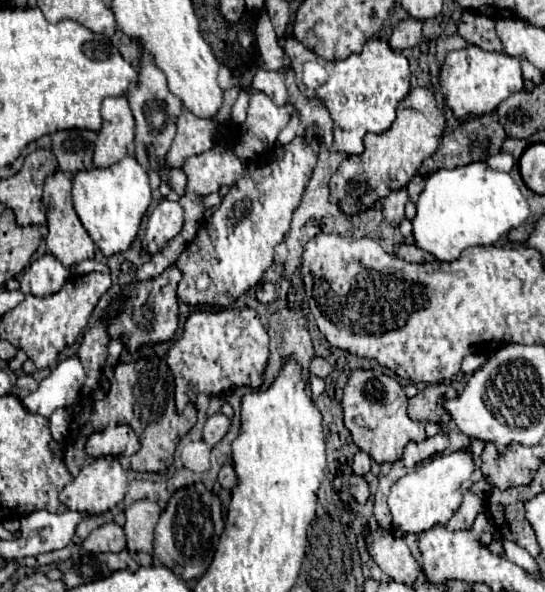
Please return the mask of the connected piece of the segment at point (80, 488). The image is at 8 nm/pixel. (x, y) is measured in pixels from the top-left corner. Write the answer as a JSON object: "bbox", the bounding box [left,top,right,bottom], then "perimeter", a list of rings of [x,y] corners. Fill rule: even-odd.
{"bbox":[60,457,128,515],"perimeter":[[[100,457],[100,459],[92,461],[90,465],[86,465],[78,473],[78,477],[62,489],[60,501],[66,503],[74,511],[96,515],[96,513],[104,513],[104,511],[116,507],[118,501],[124,499],[126,491],[128,491],[128,477],[126,477],[126,471],[122,469],[120,461],[116,457]]]}

